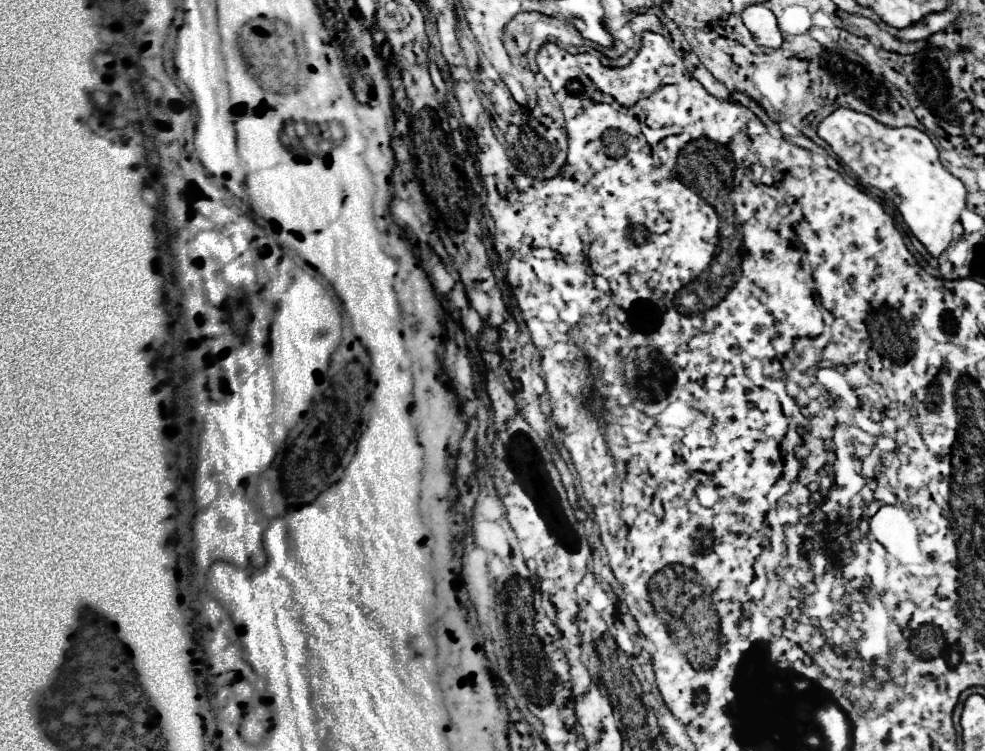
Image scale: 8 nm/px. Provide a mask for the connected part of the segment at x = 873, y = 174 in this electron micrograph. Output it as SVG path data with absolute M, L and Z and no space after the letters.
M836 108L822 120L818 134L832 146L842 162L850 166L860 182L892 198L912 234L932 256L940 256L948 248L952 242L952 228L966 206L966 188L940 164L934 142L922 130L910 126L890 128L852 108Z

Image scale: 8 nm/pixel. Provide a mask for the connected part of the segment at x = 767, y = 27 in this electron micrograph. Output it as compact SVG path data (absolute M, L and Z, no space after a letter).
M752 4L742 12L744 26L752 32L756 44L766 48L780 48L782 46L782 34L778 30L778 22L772 10L768 10L762 4Z

